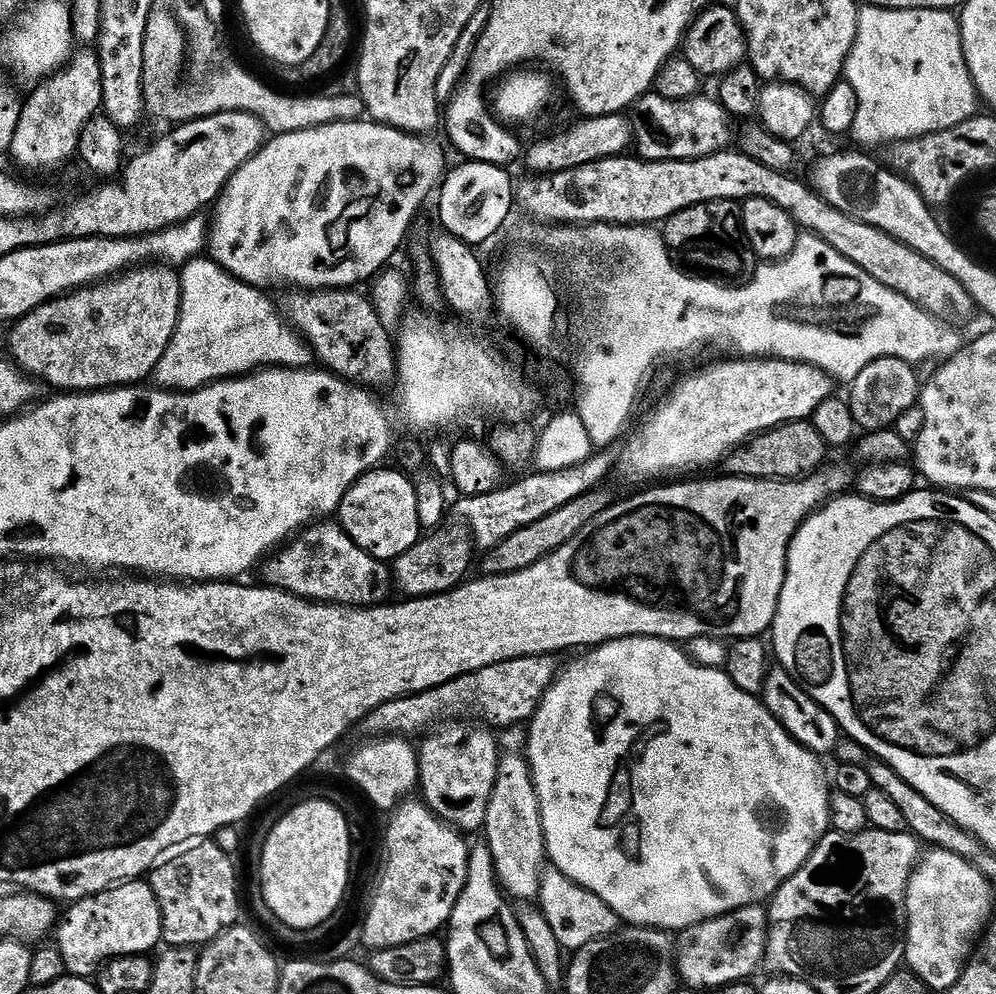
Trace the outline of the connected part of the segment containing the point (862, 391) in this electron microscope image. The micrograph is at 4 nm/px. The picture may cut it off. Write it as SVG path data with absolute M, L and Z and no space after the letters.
M882 356L870 362L850 381L852 393L846 396L848 405L860 430L888 430L903 412L917 407L922 387L921 377L916 377L917 369L902 358Z

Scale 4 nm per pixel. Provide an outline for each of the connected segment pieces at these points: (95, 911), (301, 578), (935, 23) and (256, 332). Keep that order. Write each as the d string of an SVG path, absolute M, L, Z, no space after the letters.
M144 878L117 882L92 896L83 896L69 903L67 908L68 913L65 916L63 913L54 937L60 947L60 956L68 967L65 969L74 976L91 977L112 956L151 953L161 943L164 934L164 919L158 898L152 885Z
M338 522L313 523L295 538L289 539L272 558L268 565L263 565L264 576L268 579L265 581L269 585L321 602L355 601L352 600L355 596L375 586L382 568L381 561L359 548Z
M926 6L914 8L861 7L856 40L852 44L852 49L848 51L846 79L857 94L857 116L854 118L850 132L852 136L856 135L864 144L885 144L885 146L888 146L893 142L911 140L913 136L926 136L929 132L941 132L950 126L958 126L962 122L966 122L971 116L977 115L978 112L978 108L976 108L978 93L976 84L972 81L972 72L969 71L968 63L964 57L964 47L960 37L960 21L955 11L953 13L947 12L944 8L926 8Z
M197 258L195 260L189 260L187 264L183 265L182 271L180 272L180 317L178 318L176 329L170 338L170 342L166 346L160 360L156 363L156 369L154 371L155 383L165 390L195 390L217 380L247 374L259 369L261 366L298 368L307 365L310 360L310 349L307 343L297 335L291 323L289 323L281 313L281 317L276 313L275 306L272 305L260 291L261 289L259 287L248 284L245 280L240 279L240 277L231 276L221 264L216 263L216 261L211 258Z

